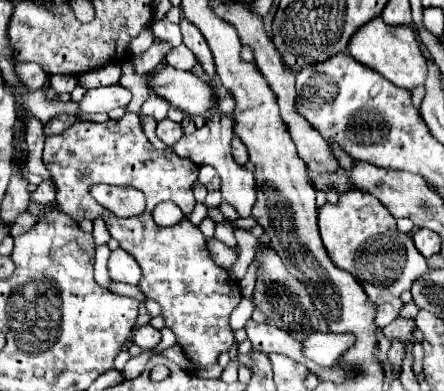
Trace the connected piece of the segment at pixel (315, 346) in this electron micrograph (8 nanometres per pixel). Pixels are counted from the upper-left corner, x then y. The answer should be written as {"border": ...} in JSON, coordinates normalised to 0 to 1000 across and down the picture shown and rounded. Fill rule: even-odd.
{"border":[[[709,849],[691,870],[682,870],[682,905],[718,936],[755,936],[791,880],[795,864],[786,854]]]}

